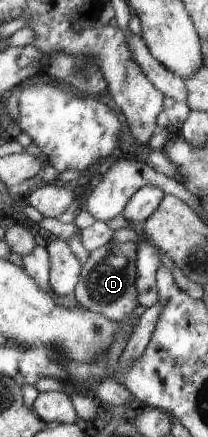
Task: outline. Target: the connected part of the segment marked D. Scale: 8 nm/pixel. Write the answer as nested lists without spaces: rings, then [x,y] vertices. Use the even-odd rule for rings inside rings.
[[[133,241],[124,243],[107,243],[89,253],[82,266],[79,282],[75,285],[73,297],[81,307],[101,313],[112,321],[122,321],[131,315],[140,305],[136,289],[136,244]]]

